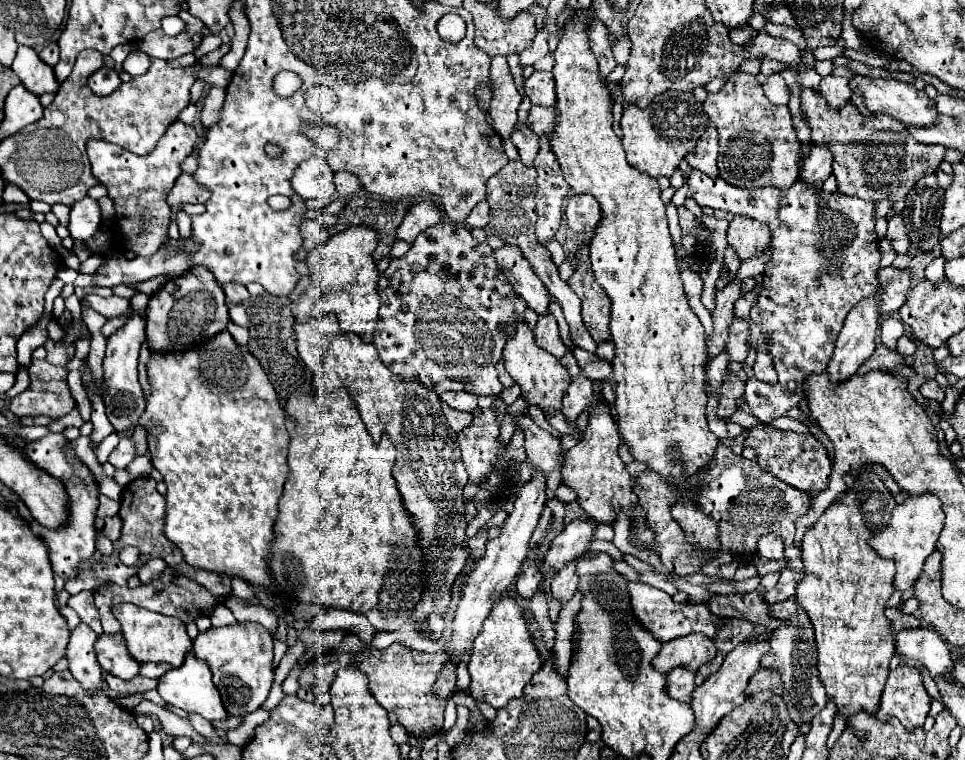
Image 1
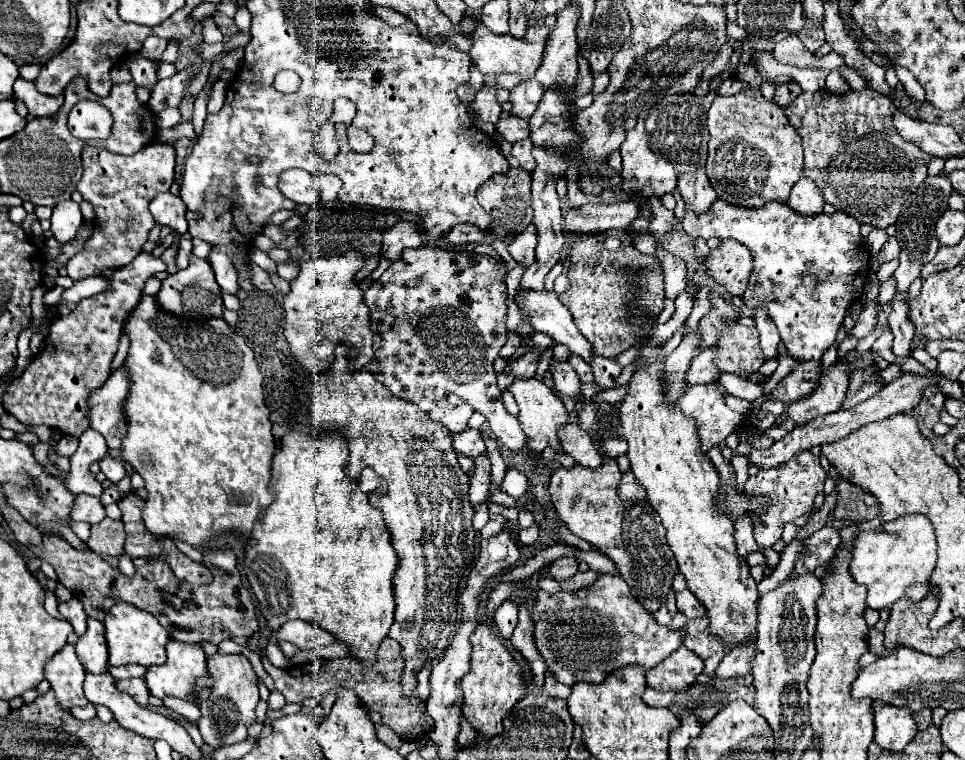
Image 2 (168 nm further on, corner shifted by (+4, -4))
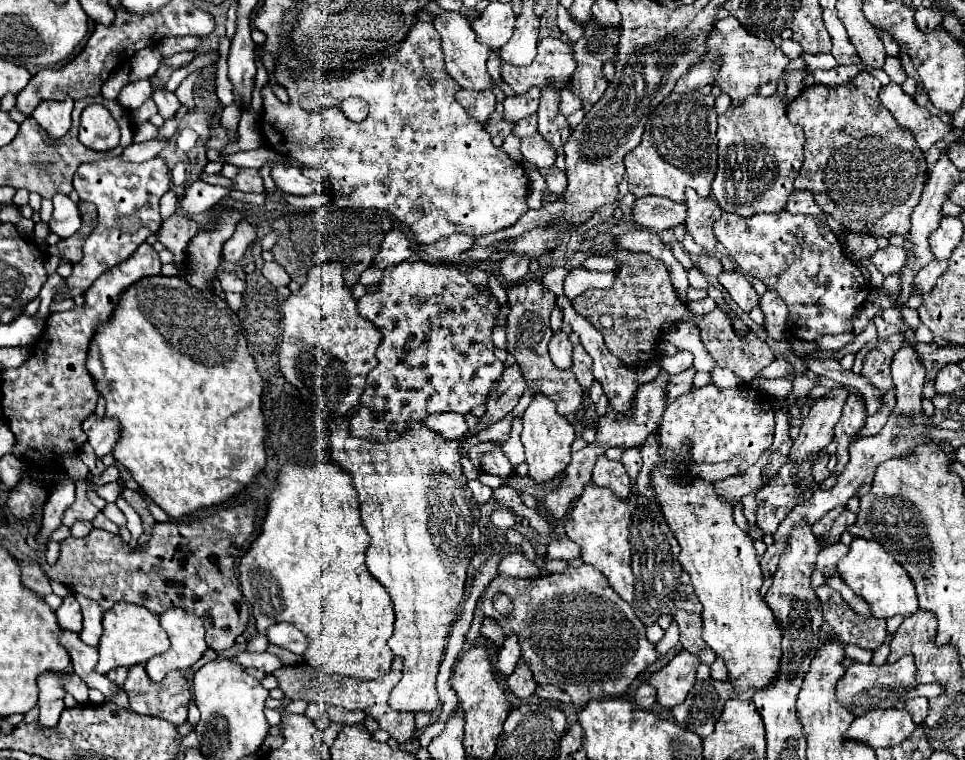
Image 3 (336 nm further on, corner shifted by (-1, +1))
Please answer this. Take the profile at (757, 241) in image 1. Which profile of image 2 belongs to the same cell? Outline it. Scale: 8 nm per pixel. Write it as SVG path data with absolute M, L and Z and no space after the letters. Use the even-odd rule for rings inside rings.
M721 240L705 260L715 282L719 282L731 296L743 294L753 270L751 250L737 240Z

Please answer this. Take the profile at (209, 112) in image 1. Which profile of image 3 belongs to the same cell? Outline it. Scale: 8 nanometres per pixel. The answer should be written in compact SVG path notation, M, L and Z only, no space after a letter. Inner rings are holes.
M152 139L152 141L146 141L146 143L132 143L128 145L124 151L122 151L122 159L126 161L132 161L132 163L140 163L140 161L148 161L152 157L156 157L162 149L164 149L164 141L158 141L158 139Z

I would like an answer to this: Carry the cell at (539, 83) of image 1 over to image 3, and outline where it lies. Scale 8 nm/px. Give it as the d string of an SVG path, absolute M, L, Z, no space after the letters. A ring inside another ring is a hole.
M534 87L534 91L526 91L526 95L506 97L504 101L504 119L510 123L516 123L524 117L530 117L536 113L540 101L540 91Z

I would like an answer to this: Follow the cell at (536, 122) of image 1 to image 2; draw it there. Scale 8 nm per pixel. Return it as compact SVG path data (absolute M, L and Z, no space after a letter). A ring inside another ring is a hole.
M509 116L509 118L501 118L495 128L505 136L507 142L517 142L529 136L529 120L519 118L519 116Z

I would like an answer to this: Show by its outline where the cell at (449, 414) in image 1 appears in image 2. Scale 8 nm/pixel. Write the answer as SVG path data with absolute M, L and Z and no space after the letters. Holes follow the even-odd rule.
M467 428L459 434L451 434L451 438L453 438L453 444L455 444L455 450L469 456L469 458L475 458L477 454L485 452L485 440L481 438L479 430Z

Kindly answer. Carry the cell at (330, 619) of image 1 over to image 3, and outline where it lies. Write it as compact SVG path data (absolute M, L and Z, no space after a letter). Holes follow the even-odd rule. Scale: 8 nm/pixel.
M290 623L272 625L270 629L266 629L266 637L270 643L288 649L296 655L302 655L302 651L306 651L306 637L298 629L290 627Z

